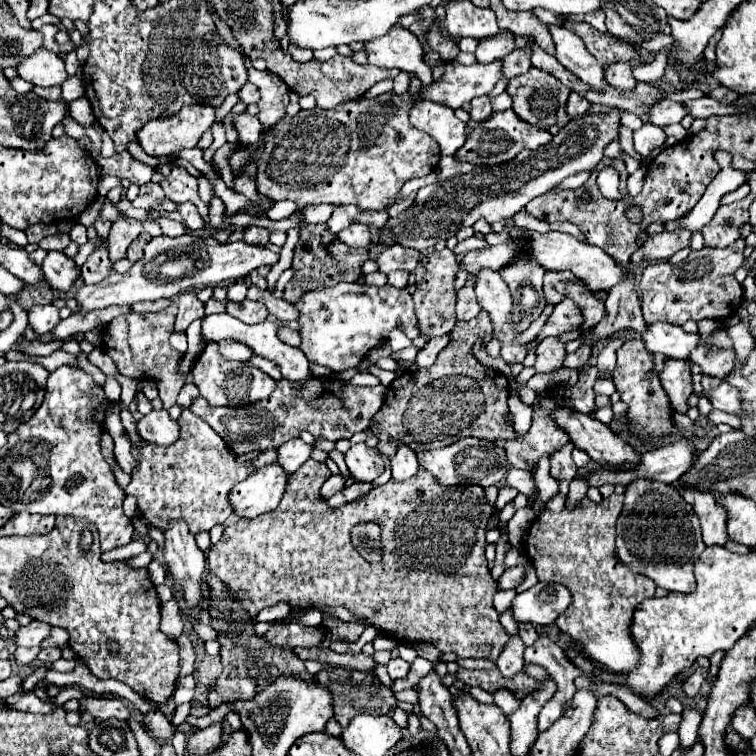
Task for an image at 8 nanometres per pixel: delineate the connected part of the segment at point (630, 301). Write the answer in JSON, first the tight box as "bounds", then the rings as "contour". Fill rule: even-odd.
{"bounds":[592,272,646,340],"contour":[[[630,272],[624,282],[618,282],[616,286],[610,288],[604,306],[606,306],[606,316],[592,332],[596,340],[612,336],[618,330],[634,330],[638,334],[640,330],[644,330],[646,322],[640,312],[640,298],[634,284],[634,272]]]}

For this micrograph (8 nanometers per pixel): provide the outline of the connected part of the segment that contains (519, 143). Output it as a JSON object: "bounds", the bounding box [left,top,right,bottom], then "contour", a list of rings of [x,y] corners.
{"bounds":[456,110,550,166],"contour":[[[502,110],[502,112],[492,112],[488,120],[474,124],[468,130],[466,142],[460,146],[456,152],[458,160],[476,164],[476,166],[494,166],[494,164],[504,164],[518,156],[520,150],[536,150],[540,146],[546,146],[550,142],[550,134],[546,130],[540,130],[536,126],[530,126],[528,122],[522,122],[518,116],[512,114],[512,110]]]}

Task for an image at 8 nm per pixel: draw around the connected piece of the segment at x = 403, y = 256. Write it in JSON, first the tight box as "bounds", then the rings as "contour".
{"bounds":[378,246,420,274],"contour":[[[388,246],[380,256],[378,256],[378,264],[380,264],[380,272],[390,274],[394,270],[406,270],[406,272],[414,272],[416,264],[418,264],[420,252],[414,248],[404,248],[404,246]]]}

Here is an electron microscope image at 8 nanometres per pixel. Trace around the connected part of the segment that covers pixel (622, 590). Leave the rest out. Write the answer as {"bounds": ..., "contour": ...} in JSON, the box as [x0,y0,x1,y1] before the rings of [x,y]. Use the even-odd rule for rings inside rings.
{"bounds":[524,494,656,672],"contour":[[[612,494],[604,502],[596,504],[586,496],[574,510],[562,510],[558,514],[546,508],[536,516],[528,536],[524,540],[524,552],[532,560],[538,580],[546,583],[564,584],[572,592],[572,606],[562,614],[556,624],[578,642],[584,652],[596,662],[604,664],[610,672],[630,672],[638,664],[638,648],[630,638],[630,618],[634,606],[642,600],[654,598],[656,584],[640,574],[628,570],[618,562],[614,550],[614,528],[622,512],[622,496]]]}

